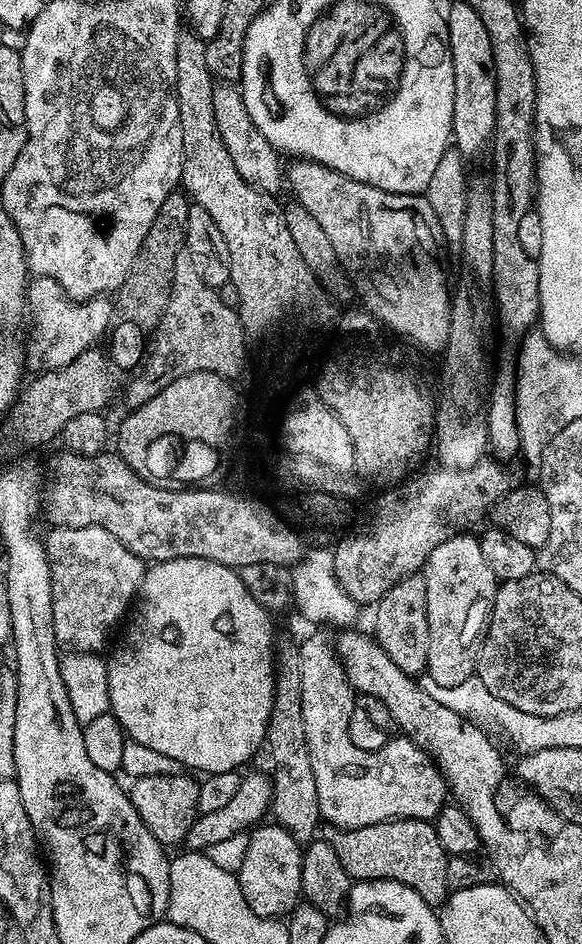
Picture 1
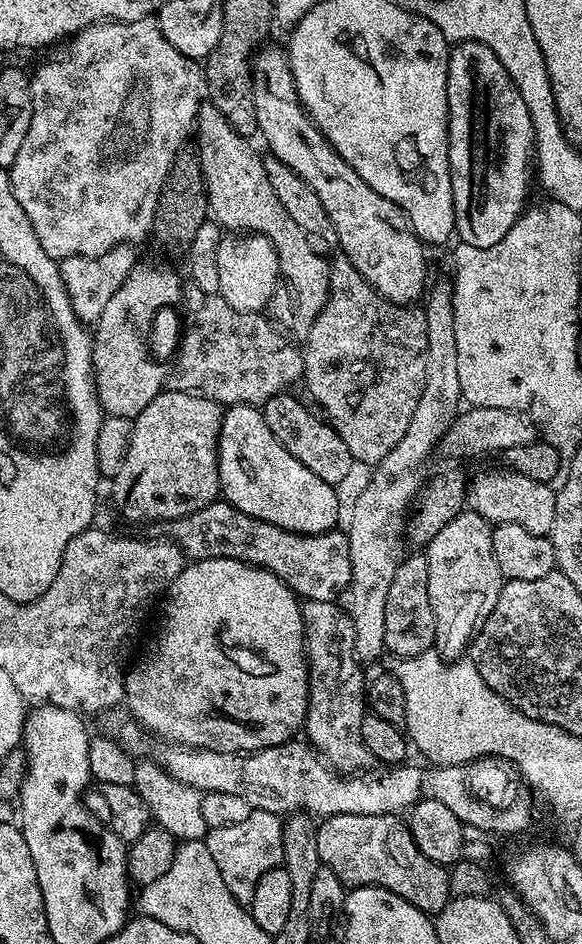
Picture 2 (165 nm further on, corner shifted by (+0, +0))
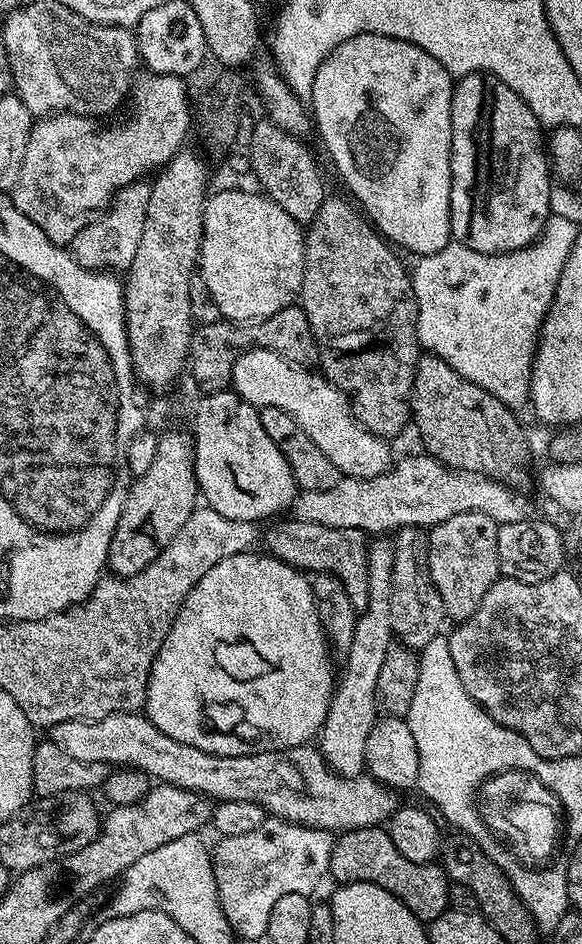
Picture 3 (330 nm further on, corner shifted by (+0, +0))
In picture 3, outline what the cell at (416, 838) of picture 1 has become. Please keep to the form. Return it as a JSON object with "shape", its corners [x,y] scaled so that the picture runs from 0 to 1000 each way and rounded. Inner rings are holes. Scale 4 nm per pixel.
{"shape":[[[658,876],[644,877],[601,877],[586,880],[576,887],[567,905],[567,917],[564,918],[569,931],[577,931],[579,938],[593,936],[641,936],[656,943],[663,943],[684,956],[691,956],[706,964],[723,977],[741,977],[751,975],[761,966],[771,965],[770,942],[773,933],[770,927],[763,925],[761,918],[754,914],[720,915],[704,913],[704,909],[696,909],[684,905],[684,896],[670,888],[670,883]]]}

